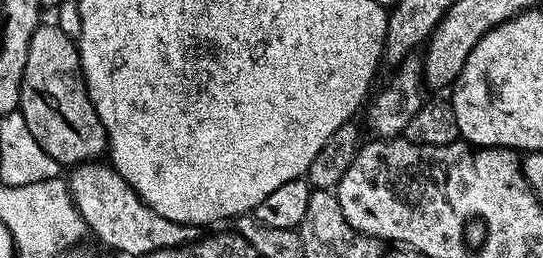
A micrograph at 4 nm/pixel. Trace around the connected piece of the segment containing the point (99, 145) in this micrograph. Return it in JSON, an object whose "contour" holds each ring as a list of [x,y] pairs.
{"contour":[[[42,23],[30,35],[30,51],[26,51],[26,71],[22,71],[22,91],[20,92],[19,113],[25,117],[26,126],[37,139],[42,151],[62,167],[75,167],[85,163],[96,163],[105,156],[108,136],[98,119],[98,111],[88,94],[88,88],[80,72],[79,44],[64,29],[56,25]]]}

